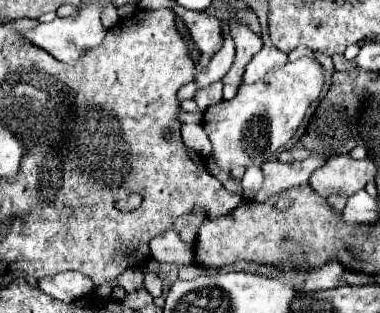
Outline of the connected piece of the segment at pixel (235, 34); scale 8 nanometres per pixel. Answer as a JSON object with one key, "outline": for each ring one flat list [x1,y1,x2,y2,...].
{"outline":[[231,16,229,18,229,28,231,28,231,38,235,42,235,60,231,70,225,74,223,84,241,84,241,76,245,72,245,66,249,64,249,60,261,50,261,38,251,32,251,28,243,22,241,16]]}

